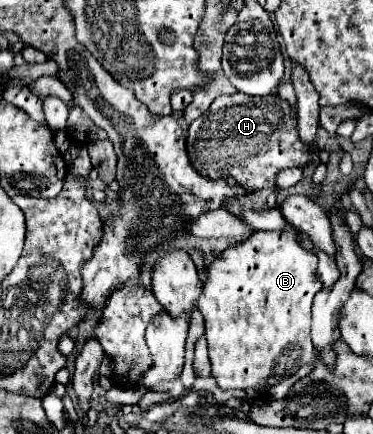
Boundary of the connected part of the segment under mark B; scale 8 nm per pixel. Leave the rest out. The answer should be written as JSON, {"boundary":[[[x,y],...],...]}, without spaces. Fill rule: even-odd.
{"boundary":[[[284,227],[280,231],[254,231],[244,243],[238,243],[234,247],[224,249],[210,263],[208,281],[206,281],[206,285],[202,289],[200,299],[198,299],[198,309],[200,309],[200,313],[202,313],[204,321],[206,321],[206,337],[208,337],[208,353],[210,353],[210,361],[212,361],[212,377],[218,381],[218,385],[222,389],[250,389],[250,387],[262,389],[262,387],[270,385],[274,379],[294,375],[304,363],[312,361],[314,345],[310,341],[310,307],[312,307],[314,295],[322,289],[316,267],[318,267],[318,257],[300,245],[300,241],[296,237],[296,229],[292,229],[292,227]]]}

